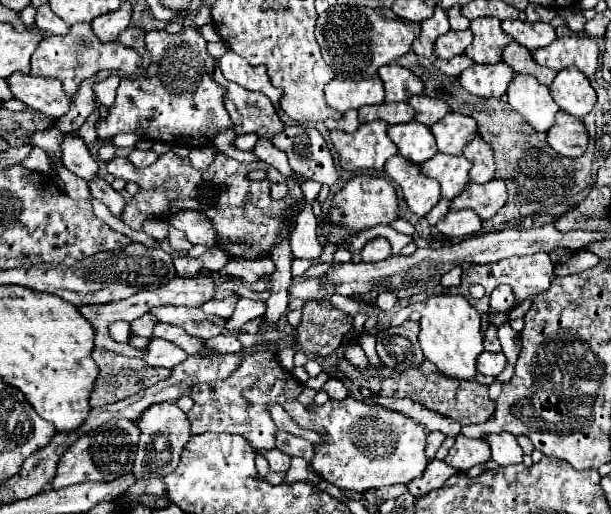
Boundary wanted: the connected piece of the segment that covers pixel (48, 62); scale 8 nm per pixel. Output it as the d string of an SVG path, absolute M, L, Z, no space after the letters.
M87 22L73 24L69 28L67 36L51 34L51 36L43 38L31 58L31 74L33 76L51 76L51 78L61 80L63 90L67 90L67 96L71 102L73 102L73 96L79 90L81 82L101 70L115 70L115 72L123 72L125 76L131 76L131 74L137 74L141 68L143 68L143 58L133 48L129 48L121 42L101 42L93 34L91 24L87 24Z

